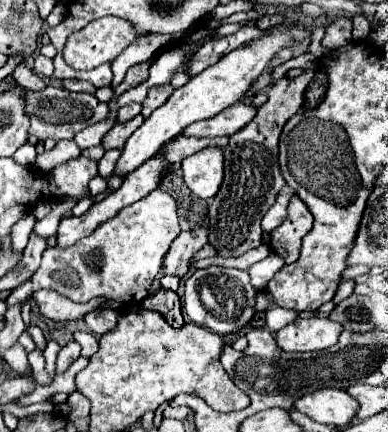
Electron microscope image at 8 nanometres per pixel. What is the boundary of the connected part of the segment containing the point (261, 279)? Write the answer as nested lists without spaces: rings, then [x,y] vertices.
[[[271,253],[267,259],[255,263],[249,267],[249,275],[251,275],[251,285],[255,291],[263,289],[277,271],[281,271],[281,267],[285,265],[285,261],[277,255],[277,253]]]

